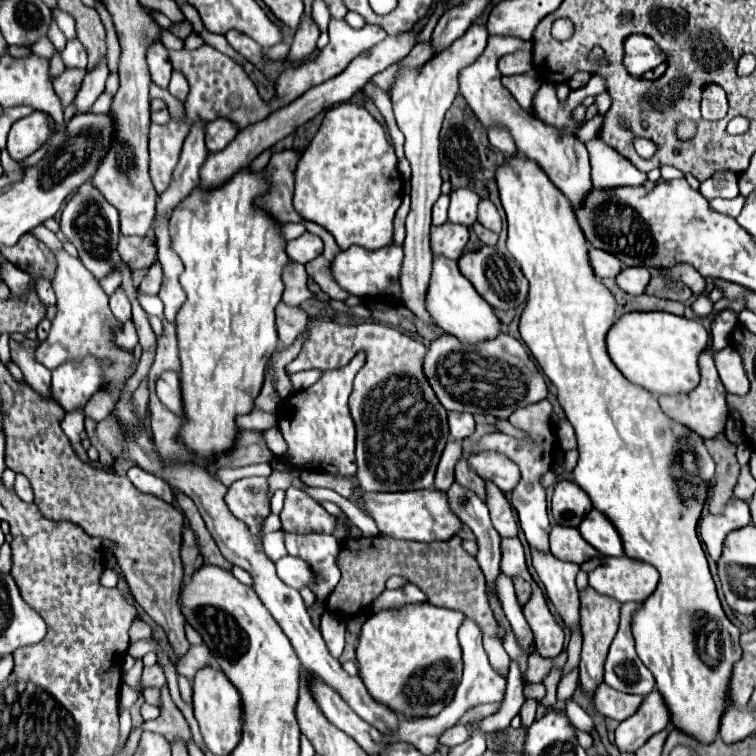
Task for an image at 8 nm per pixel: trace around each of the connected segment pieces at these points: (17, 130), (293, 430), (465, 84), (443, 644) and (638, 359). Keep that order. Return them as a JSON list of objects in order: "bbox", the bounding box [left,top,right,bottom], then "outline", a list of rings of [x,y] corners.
[{"bbox":[8,112,50,160],"outline":[[[32,112],[26,118],[20,118],[12,124],[8,134],[8,154],[14,160],[24,160],[34,154],[46,140],[50,128],[44,112]]]},{"bbox":[280,352,364,476],"outline":[[[358,352],[346,366],[336,370],[326,370],[322,378],[302,392],[290,394],[284,400],[280,410],[280,432],[288,444],[286,454],[282,456],[292,468],[298,470],[324,470],[334,476],[354,476],[356,458],[354,458],[354,422],[348,412],[348,396],[352,392],[352,380],[358,370],[364,366],[364,352]]]},{"bbox":[460,36,592,204],"outline":[[[490,36],[488,46],[482,52],[482,56],[474,64],[470,64],[468,68],[464,68],[460,72],[460,94],[466,98],[468,106],[472,108],[472,112],[476,114],[476,118],[482,122],[482,126],[486,130],[490,130],[492,126],[506,128],[514,138],[518,154],[526,156],[528,160],[534,160],[546,172],[546,176],[562,190],[562,194],[572,204],[578,204],[578,200],[582,200],[582,196],[586,196],[586,188],[592,188],[586,146],[576,136],[564,134],[554,126],[542,124],[536,116],[524,112],[518,106],[518,102],[512,98],[512,94],[500,84],[498,60],[504,54],[510,54],[510,52],[516,52],[516,50],[530,52],[532,42],[524,42],[524,40],[518,40],[518,38]]]},{"bbox":[356,602,466,718],"outline":[[[430,602],[406,604],[400,608],[390,608],[370,614],[362,626],[360,642],[356,648],[360,678],[366,684],[370,696],[402,712],[406,718],[436,716],[446,704],[450,704],[462,678],[462,648],[458,644],[456,634],[464,620],[466,616],[462,612],[450,608],[438,608]]]},{"bbox":[606,312,708,396],"outline":[[[630,312],[614,322],[606,346],[612,362],[632,384],[652,394],[678,396],[700,384],[698,358],[706,350],[708,338],[706,328],[696,320],[668,312]]]}]

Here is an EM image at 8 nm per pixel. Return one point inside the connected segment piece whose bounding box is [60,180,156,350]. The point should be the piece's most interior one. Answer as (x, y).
(89, 222)

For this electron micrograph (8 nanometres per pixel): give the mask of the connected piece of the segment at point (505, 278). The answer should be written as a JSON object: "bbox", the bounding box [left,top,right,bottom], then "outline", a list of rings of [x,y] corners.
{"bbox":[458,246,528,310],"outline":[[[484,246],[484,248],[476,250],[476,252],[462,254],[462,258],[458,260],[458,266],[460,266],[460,272],[472,282],[476,292],[482,294],[484,300],[492,308],[496,308],[496,310],[510,310],[510,308],[516,308],[516,306],[526,302],[528,280],[524,278],[524,274],[520,272],[520,266],[516,264],[516,260],[512,256],[508,256],[508,254],[504,256],[496,248]]]}

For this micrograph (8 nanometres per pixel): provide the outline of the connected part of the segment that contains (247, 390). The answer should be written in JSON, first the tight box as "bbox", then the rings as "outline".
{"bbox":[170,168,292,472],"outline":[[[242,168],[240,172],[236,172],[236,176],[232,176],[230,180],[226,180],[222,186],[212,188],[210,192],[204,192],[202,188],[194,188],[182,202],[180,208],[174,210],[174,216],[170,220],[170,236],[172,236],[172,244],[176,254],[180,256],[182,264],[184,264],[184,272],[180,276],[180,284],[186,292],[186,302],[180,308],[178,316],[176,316],[176,332],[178,332],[178,348],[180,348],[180,360],[182,360],[182,398],[184,398],[184,426],[180,432],[180,440],[194,450],[198,456],[202,456],[204,464],[208,466],[210,472],[214,472],[214,468],[210,468],[212,458],[220,452],[226,452],[230,448],[230,444],[234,444],[236,438],[236,422],[234,418],[238,414],[248,414],[254,408],[254,400],[260,394],[260,388],[264,384],[264,368],[268,358],[274,354],[276,346],[278,346],[278,332],[276,332],[276,324],[274,324],[274,310],[282,300],[282,292],[284,292],[284,282],[282,282],[282,272],[286,266],[292,264],[292,260],[286,256],[284,248],[286,248],[286,238],[282,234],[282,224],[278,224],[278,220],[274,220],[268,210],[264,206],[256,206],[256,200],[262,198],[266,192],[270,190],[270,180],[266,178],[264,172],[252,172],[250,168]]]}

